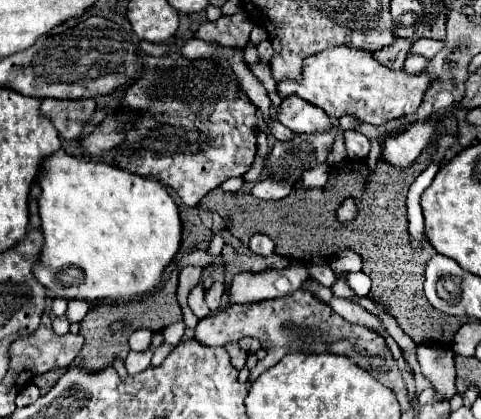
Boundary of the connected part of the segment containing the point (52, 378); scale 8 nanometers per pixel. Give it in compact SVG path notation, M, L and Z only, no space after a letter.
M52 369L50 373L42 373L42 375L34 377L34 385L40 387L40 393L42 395L46 395L50 391L50 387L58 383L60 377L62 377L62 369Z

